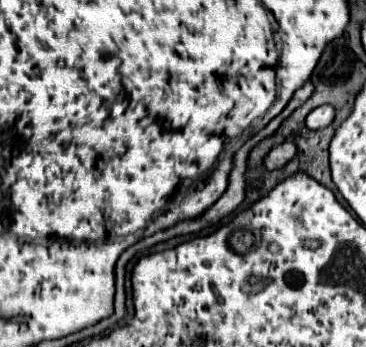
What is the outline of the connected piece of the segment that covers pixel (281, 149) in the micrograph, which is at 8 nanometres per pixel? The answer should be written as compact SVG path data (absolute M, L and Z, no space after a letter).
M282 143L282 145L274 147L274 149L268 153L264 165L266 165L270 171L282 169L288 161L292 161L292 157L294 157L296 153L298 153L298 147L296 147L294 143Z

